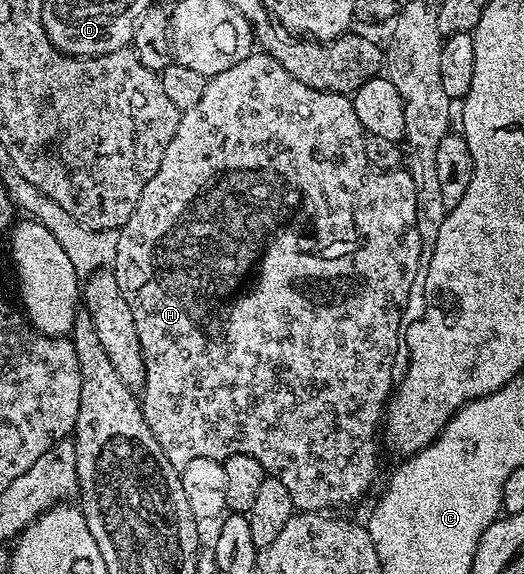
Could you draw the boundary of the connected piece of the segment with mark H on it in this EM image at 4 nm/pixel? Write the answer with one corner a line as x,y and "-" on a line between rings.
255,51
248,54
244,59
240,59
240,63
236,63
236,67
228,67
228,71
220,71
220,75
209,78
204,87
204,95
200,95
200,99
196,99
196,104
192,107
181,110
176,135
172,135
172,143
168,143
156,175
148,179
148,187
144,187
140,203
136,203
136,211
132,211
128,223
124,223
118,233
119,243
112,268
116,275
116,283
120,283
120,291
124,291
124,300
128,302
128,307
132,307
132,319
136,319
136,335
140,335
140,347
146,368
146,384
140,390
142,414
152,435
156,435
156,443
160,443
164,455
168,455
171,463
181,467
192,463
192,459
216,459
224,462
237,453
252,455
252,459
263,465
269,476
280,479
280,483
288,487
288,495
292,495
295,510
308,513
338,511
334,509
360,500
369,491
370,484
378,473
378,445
374,440
377,437
379,440
386,402
389,401
396,385
394,360
398,357
398,349
400,353
400,334
404,329
402,308
410,297
410,288
413,287
414,280
417,277
419,280
424,254
420,243
420,231
416,231
416,183
412,183
412,175
405,167
374,169
372,163
368,163
368,155
364,155
364,130
360,119
356,119
353,100
345,93
329,93
300,83
300,79
288,75
288,71
284,71
284,67
280,67
280,63
276,63
276,59
272,59
266,53

